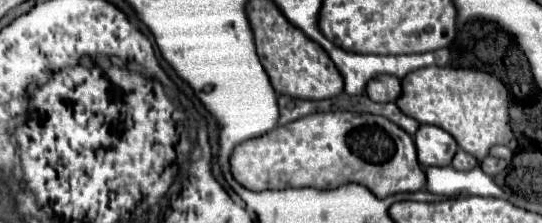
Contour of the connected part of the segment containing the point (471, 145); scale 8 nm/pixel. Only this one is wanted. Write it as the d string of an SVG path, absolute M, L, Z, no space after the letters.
M425 67L411 71L401 79L401 97L395 105L417 123L437 125L445 129L463 151L483 159L493 145L515 149L517 141L509 127L509 91L493 75L475 69Z

